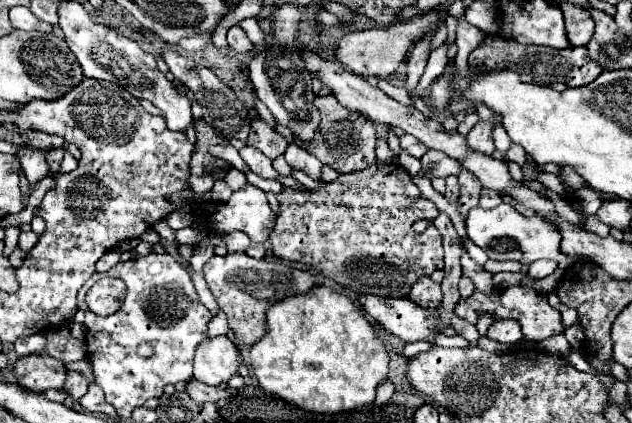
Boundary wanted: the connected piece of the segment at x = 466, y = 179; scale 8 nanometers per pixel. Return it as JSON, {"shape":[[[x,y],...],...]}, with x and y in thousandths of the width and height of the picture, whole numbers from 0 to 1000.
{"shape":[[[729,388],[729,407],[726,407],[726,440],[729,440],[729,459],[723,473],[723,492],[726,492],[726,506],[733,515],[739,515],[739,501],[755,487],[764,440],[761,440],[758,421],[748,407],[742,407],[733,388]]]}

